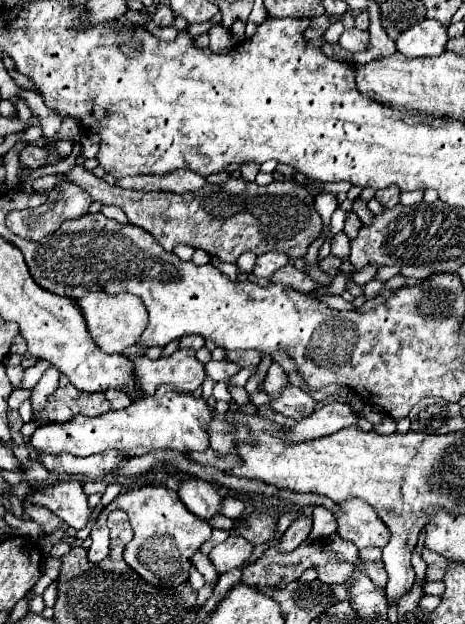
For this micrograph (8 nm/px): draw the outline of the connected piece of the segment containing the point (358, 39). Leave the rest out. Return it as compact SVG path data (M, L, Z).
M357 28L345 30L343 36L339 38L339 44L341 44L343 48L347 48L349 52L365 50L367 44L369 44L369 30L357 30Z

